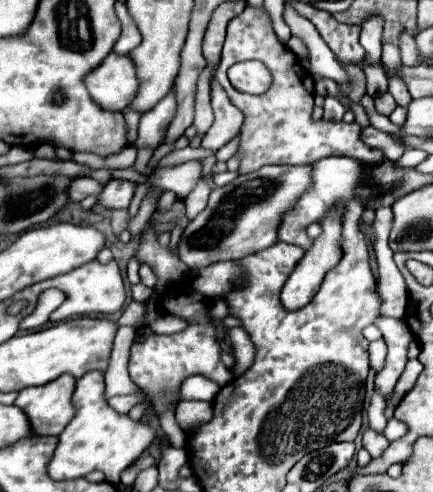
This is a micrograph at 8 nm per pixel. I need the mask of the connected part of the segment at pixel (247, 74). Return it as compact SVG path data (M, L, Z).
M230 67L228 69L228 79L234 85L234 89L260 95L268 91L272 85L272 75L268 69L246 69L246 67Z

